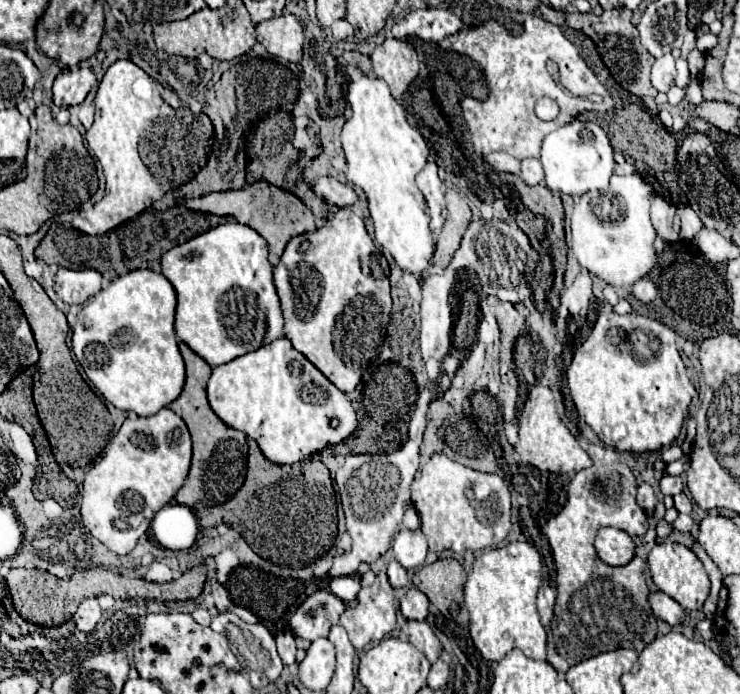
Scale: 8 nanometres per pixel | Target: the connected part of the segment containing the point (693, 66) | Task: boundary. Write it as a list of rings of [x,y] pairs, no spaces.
[[[694,49],[690,55],[688,55],[688,67],[690,67],[690,73],[692,73],[692,79],[698,79],[700,71],[704,69],[704,53]]]

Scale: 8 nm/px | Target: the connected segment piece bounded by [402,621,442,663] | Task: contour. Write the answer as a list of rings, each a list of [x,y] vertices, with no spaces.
[[[408,621],[406,627],[402,629],[402,633],[406,635],[406,639],[416,649],[420,649],[426,655],[426,659],[430,663],[434,663],[440,657],[442,645],[440,645],[438,637],[434,635],[434,631],[428,627],[428,623],[424,623],[424,621]]]

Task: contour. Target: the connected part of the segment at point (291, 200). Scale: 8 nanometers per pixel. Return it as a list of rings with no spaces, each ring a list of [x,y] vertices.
[[[256,181],[236,191],[220,191],[220,193],[208,193],[196,199],[188,199],[186,207],[192,211],[202,211],[202,213],[212,213],[212,215],[232,215],[238,219],[238,223],[250,225],[254,231],[258,231],[268,241],[272,265],[278,265],[284,253],[284,247],[292,237],[316,231],[312,211],[290,191],[284,191],[266,181]]]

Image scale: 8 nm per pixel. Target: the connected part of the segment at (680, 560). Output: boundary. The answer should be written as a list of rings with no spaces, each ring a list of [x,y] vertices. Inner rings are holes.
[[[658,543],[648,555],[648,565],[650,565],[652,581],[660,591],[674,597],[688,611],[702,607],[710,591],[710,579],[706,575],[702,561],[692,553],[692,549],[680,543]]]

